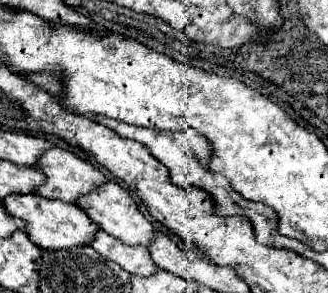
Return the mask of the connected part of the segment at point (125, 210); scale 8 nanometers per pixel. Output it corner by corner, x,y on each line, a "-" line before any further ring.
115,181
105,183
103,187
99,187
97,191
81,197
81,201
77,201
77,205
109,235
117,237
119,241
127,243
127,245
143,245
149,247
149,241
153,241
157,229
153,227
151,221
147,221
147,217
141,213
139,205
131,199
131,195

